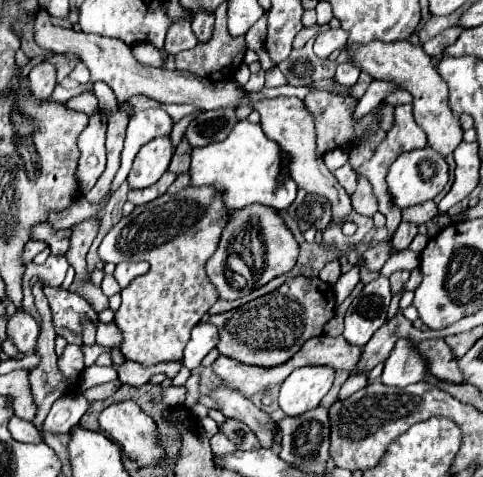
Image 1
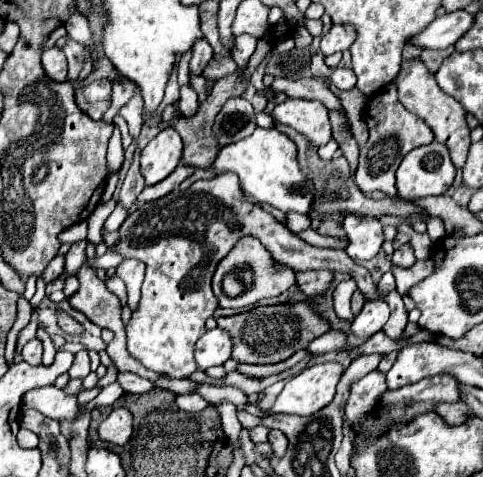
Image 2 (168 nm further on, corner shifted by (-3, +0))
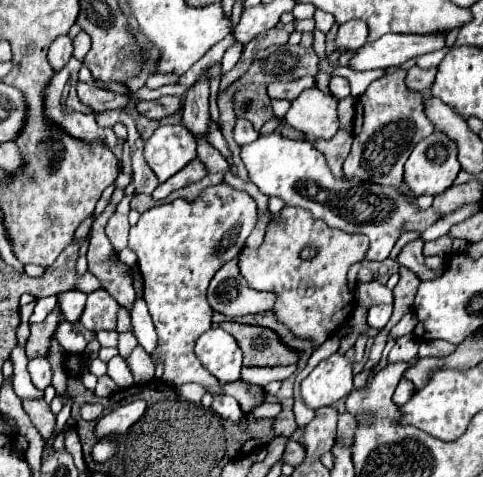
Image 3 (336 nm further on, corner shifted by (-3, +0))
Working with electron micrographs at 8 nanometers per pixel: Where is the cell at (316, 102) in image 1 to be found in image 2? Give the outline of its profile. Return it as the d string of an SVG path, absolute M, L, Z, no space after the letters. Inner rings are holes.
M275 77L273 79L273 85L271 85L271 89L275 91L275 93L285 93L287 97L301 97L301 99L317 99L317 101L321 101L329 111L331 109L343 109L341 107L341 101L329 91L329 87L325 85L325 81L323 79L319 79L319 77L307 77L307 79L300 79L293 81L293 79L287 79L284 77Z

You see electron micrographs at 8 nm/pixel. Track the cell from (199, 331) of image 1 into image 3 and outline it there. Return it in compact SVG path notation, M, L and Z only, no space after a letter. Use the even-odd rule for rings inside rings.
M209 329L203 333L197 339L195 355L221 383L237 381L241 377L241 349L223 329Z

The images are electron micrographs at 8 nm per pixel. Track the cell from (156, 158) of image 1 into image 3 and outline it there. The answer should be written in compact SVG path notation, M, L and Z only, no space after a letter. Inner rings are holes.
M163 125L145 143L145 161L159 183L165 183L197 157L195 147L195 137L185 125Z

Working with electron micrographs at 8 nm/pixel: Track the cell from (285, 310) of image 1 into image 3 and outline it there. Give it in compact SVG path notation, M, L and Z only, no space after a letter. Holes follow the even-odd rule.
M225 321L219 323L221 329L231 333L243 351L243 365L247 367L265 367L265 365L293 365L299 359L299 351L287 347L281 337L259 325L243 325Z

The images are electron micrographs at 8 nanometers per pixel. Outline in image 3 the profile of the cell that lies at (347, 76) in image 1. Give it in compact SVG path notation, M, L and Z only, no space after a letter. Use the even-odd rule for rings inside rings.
M333 77L329 83L329 89L337 99L343 99L349 95L349 81L345 77Z

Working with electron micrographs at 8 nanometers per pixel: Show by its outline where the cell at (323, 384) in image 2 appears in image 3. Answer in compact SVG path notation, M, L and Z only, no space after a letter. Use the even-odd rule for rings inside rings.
M331 355L321 361L303 381L301 399L307 407L329 407L353 389L353 367L345 355Z

